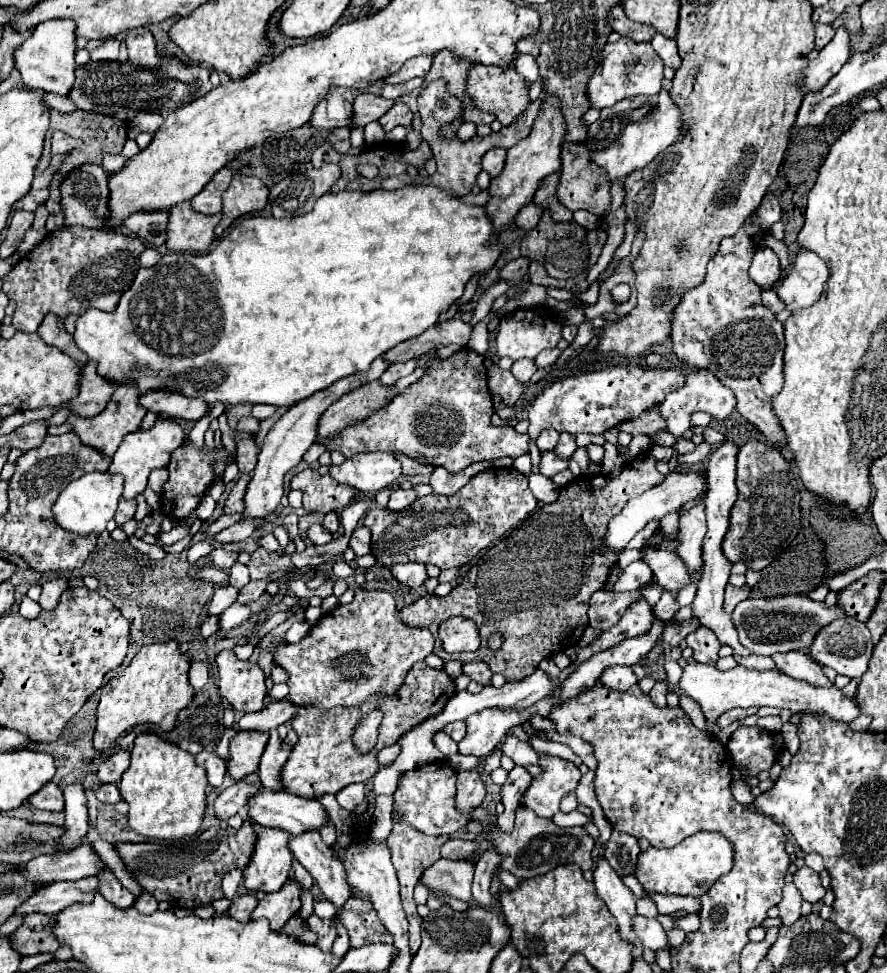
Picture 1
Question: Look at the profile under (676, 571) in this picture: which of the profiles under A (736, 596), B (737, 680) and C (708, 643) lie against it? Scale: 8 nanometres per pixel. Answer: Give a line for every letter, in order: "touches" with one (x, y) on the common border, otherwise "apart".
A: apart
B: apart
C: apart

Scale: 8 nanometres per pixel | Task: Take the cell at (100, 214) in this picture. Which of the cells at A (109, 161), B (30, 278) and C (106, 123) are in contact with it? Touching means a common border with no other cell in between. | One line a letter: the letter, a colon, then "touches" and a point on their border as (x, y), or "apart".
A: touches (106, 170)
B: touches (86, 227)
C: touches (69, 174)

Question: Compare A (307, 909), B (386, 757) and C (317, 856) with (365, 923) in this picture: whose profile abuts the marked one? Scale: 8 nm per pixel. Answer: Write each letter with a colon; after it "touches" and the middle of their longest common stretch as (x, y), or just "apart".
A: apart
B: apart
C: touches (344, 902)

